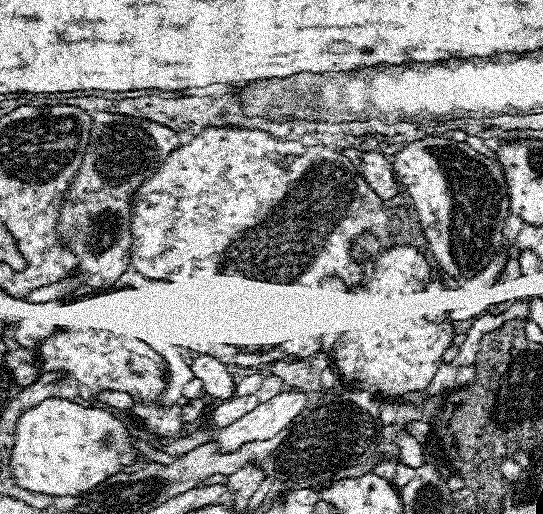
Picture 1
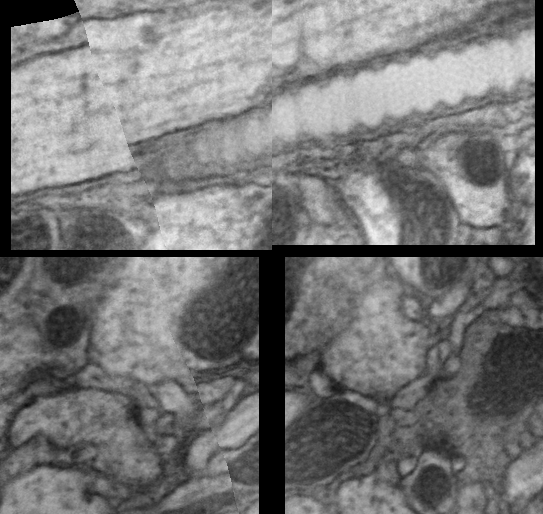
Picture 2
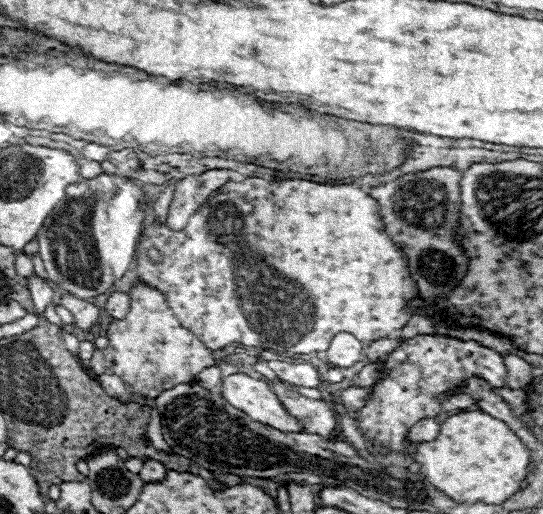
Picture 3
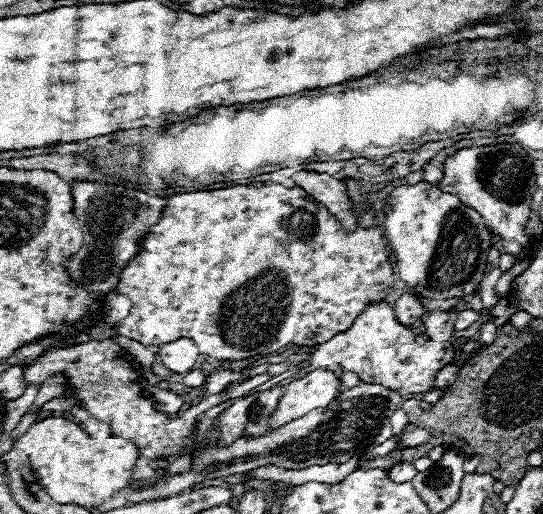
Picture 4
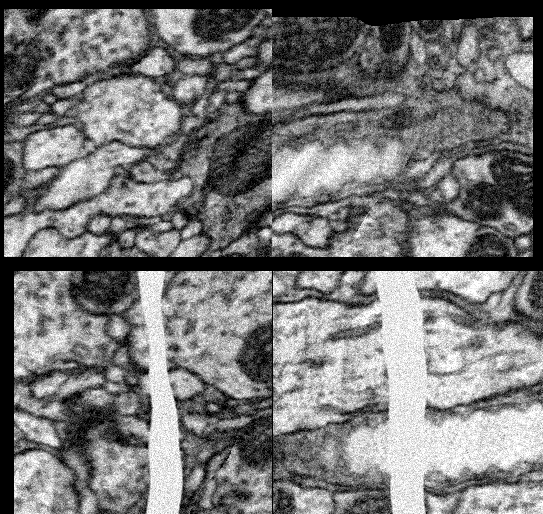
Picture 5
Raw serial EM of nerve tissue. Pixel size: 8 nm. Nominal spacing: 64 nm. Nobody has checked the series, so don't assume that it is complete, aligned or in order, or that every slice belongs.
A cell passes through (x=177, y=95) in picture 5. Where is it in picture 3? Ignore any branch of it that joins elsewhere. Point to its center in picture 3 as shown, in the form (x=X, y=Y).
(x=85, y=315)

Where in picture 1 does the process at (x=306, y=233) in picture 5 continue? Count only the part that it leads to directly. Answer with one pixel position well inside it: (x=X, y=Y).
(x=377, y=171)

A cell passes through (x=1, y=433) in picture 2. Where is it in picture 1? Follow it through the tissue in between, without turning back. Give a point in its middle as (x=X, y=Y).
(x=31, y=331)

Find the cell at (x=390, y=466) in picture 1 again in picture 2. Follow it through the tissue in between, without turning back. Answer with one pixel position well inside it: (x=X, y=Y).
(x=387, y=470)

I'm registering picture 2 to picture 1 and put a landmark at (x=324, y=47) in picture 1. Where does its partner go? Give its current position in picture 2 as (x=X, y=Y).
(x=267, y=80)

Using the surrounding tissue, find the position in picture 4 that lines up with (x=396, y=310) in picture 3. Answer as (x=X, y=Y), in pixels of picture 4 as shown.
(x=132, y=314)

